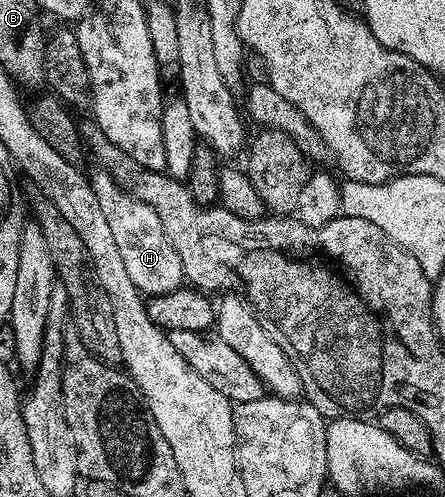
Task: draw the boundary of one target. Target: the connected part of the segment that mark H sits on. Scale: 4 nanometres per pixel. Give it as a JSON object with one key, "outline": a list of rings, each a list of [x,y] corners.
{"outline":[[[98,169],[89,176],[91,188],[113,231],[121,258],[129,271],[130,281],[142,295],[151,297],[174,292],[185,282],[182,261],[172,242],[164,232],[160,217],[151,206],[136,200],[123,190],[105,169]]]}

